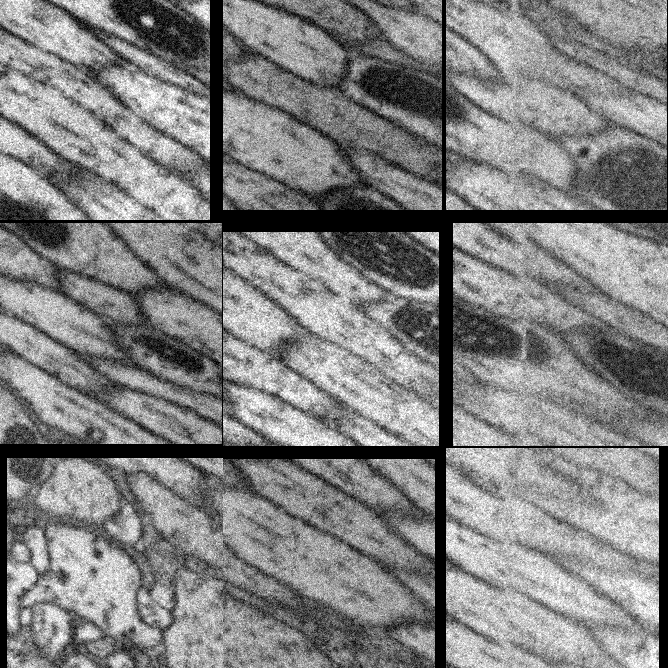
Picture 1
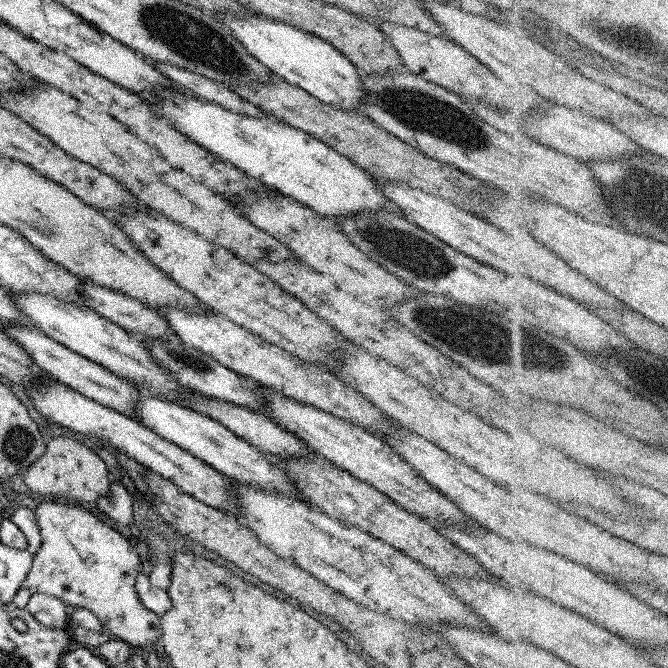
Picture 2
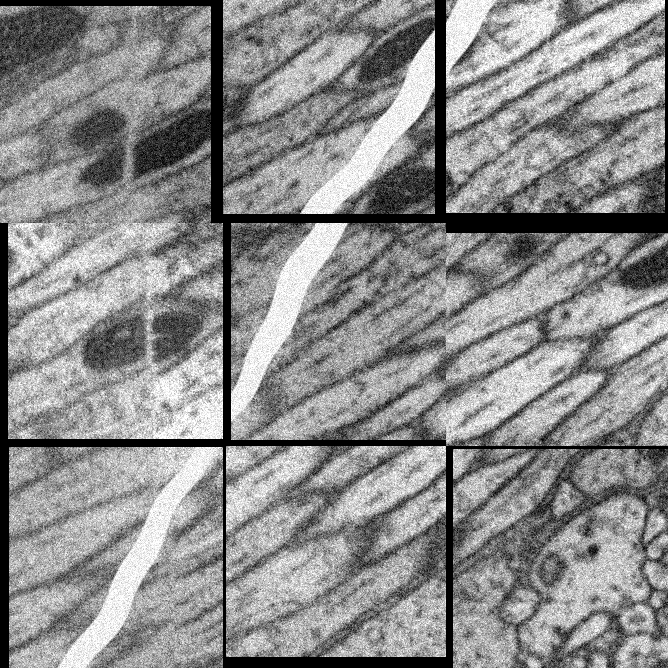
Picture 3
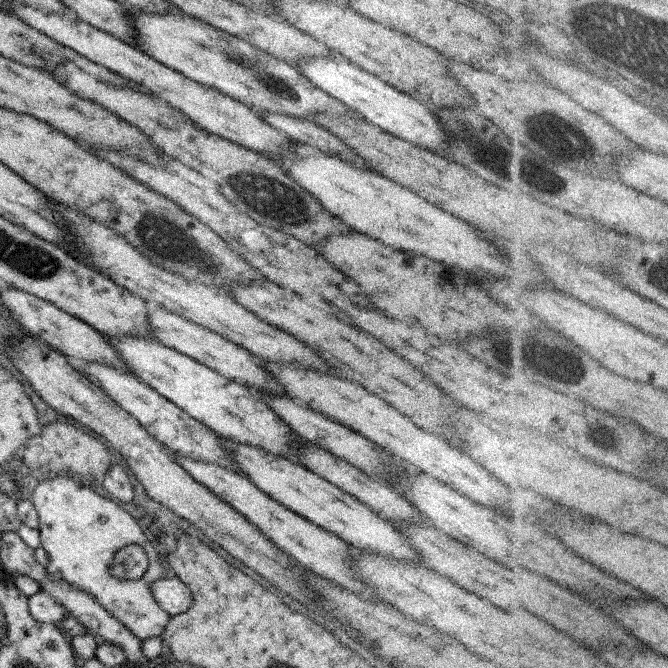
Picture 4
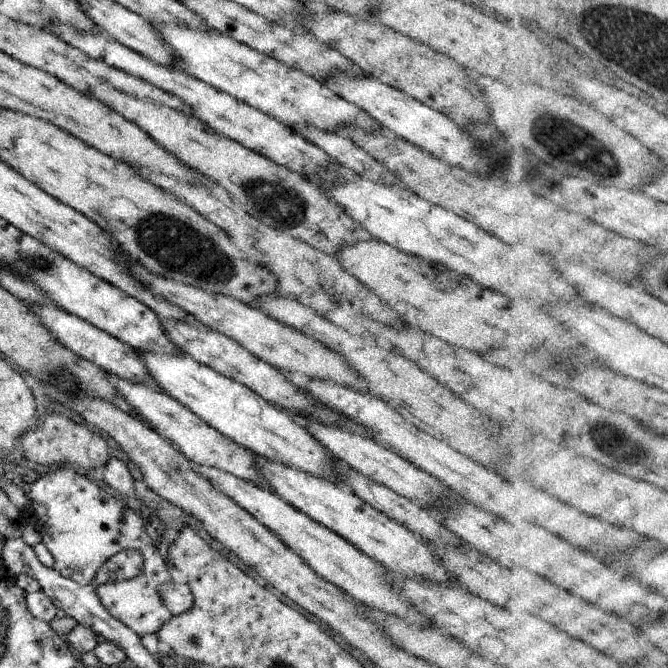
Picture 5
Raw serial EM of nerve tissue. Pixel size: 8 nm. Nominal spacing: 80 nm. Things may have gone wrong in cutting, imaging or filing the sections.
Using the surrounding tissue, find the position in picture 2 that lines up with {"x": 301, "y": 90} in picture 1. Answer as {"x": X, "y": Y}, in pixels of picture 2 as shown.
{"x": 304, "y": 103}

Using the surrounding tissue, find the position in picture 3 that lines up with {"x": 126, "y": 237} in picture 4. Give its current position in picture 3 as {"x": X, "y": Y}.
{"x": 548, "y": 252}

